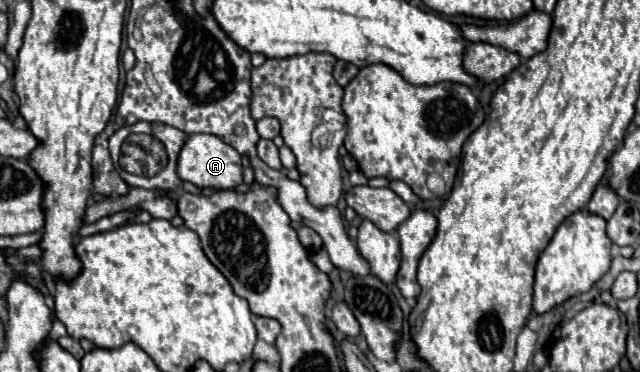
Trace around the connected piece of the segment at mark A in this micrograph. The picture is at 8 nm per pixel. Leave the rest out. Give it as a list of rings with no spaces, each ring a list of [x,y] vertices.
[[[192,133],[184,141],[178,163],[176,163],[176,173],[182,181],[190,181],[196,187],[218,187],[218,189],[232,189],[242,183],[242,157],[226,145],[220,137],[208,135],[208,133]]]

